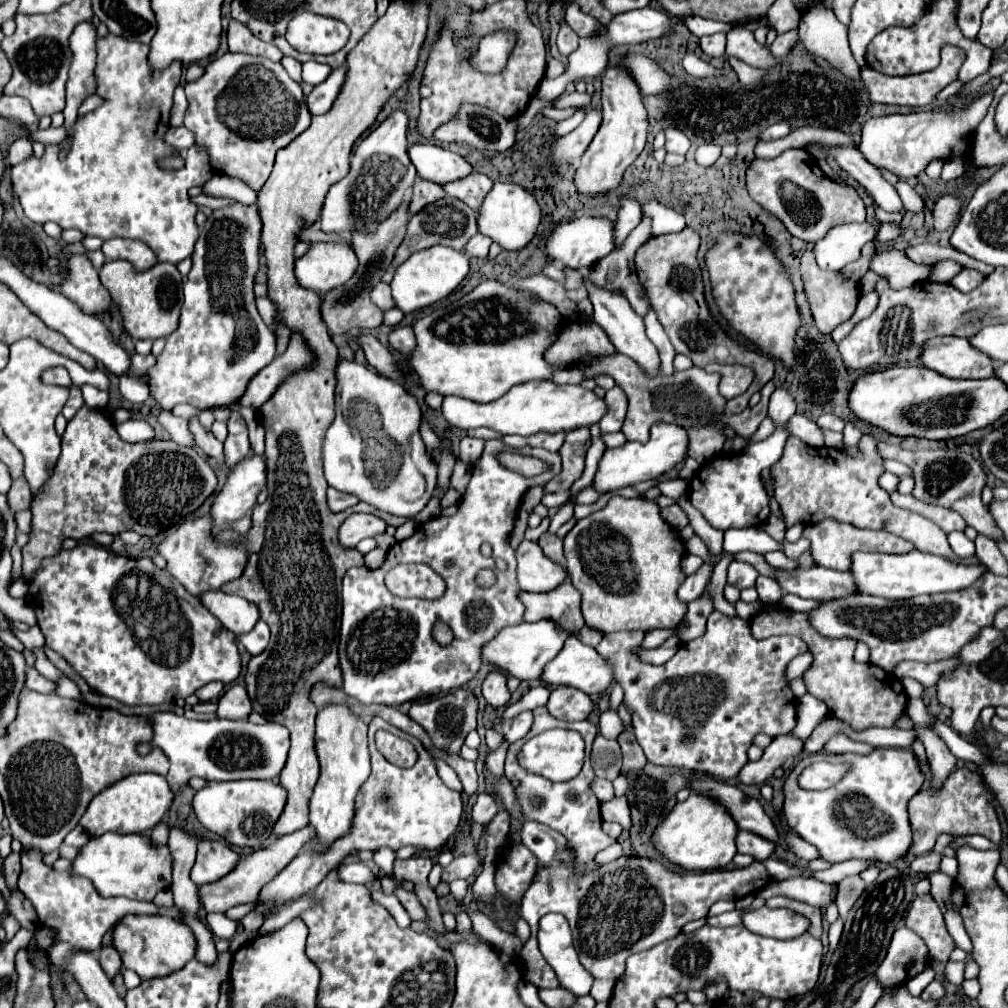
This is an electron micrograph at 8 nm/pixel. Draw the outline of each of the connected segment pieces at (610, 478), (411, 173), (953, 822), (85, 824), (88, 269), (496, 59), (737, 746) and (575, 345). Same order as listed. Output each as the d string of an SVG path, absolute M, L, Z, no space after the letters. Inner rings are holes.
M658 422L652 426L650 440L648 442L626 442L618 448L610 448L604 452L598 472L594 476L594 488L602 494L614 490L614 488L624 488L632 486L636 482L660 478L672 468L676 468L684 458L688 456L688 432L676 424L664 424Z
M394 110L376 130L372 130L358 144L350 158L350 172L342 180L332 184L326 194L320 212L322 232L362 230L362 234L372 234L376 232L376 226L404 202L406 190L414 184L416 178L416 168L408 158L406 128L406 112Z
M958 766L940 788L924 786L908 804L910 812L910 824L914 830L914 844L912 844L912 856L926 854L934 848L936 838L940 834L950 836L966 836L966 834L982 834L994 844L1002 840L1002 824L998 818L996 808L992 806L994 794L984 784L984 778L978 770L970 770L966 766Z
M152 772L132 774L94 796L86 814L80 820L80 826L90 836L100 836L106 832L128 832L128 834L144 832L154 828L158 822L162 822L164 814L172 806L172 800L174 800L174 792L170 790L164 776Z
M86 254L72 256L66 264L66 276L62 280L62 294L72 300L84 314L100 314L110 306L110 294L102 286L96 268Z
M498 30L498 32L486 34L478 44L478 50L474 50L470 54L470 66L474 66L474 70L486 72L486 74L502 72L514 44L516 44L514 32Z
M716 610L708 616L706 634L682 644L680 650L668 662L664 662L664 666L648 666L648 662L640 662L640 658L636 658L636 646L640 646L642 638L642 632L606 634L596 650L604 654L614 668L616 682L624 690L622 704L632 716L634 736L652 764L708 772L728 780L736 778L742 766L748 762L748 748L752 746L756 734L768 734L776 738L794 730L794 694L784 678L784 670L794 656L806 652L806 642L798 636L782 634L756 640L750 634L748 620L740 616L726 616Z
M570 322L562 328L556 344L546 352L546 360L550 364L568 364L576 362L576 358L600 358L614 354L612 342L608 334L594 322Z

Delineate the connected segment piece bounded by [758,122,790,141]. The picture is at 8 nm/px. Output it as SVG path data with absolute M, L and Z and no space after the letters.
M780 122L780 124L774 124L774 126L770 126L768 130L764 130L759 136L758 140L774 140L774 138L782 138L782 136L786 136L790 132L790 128L784 124L784 122Z

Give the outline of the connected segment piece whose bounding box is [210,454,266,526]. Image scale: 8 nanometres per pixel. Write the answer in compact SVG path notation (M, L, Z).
M248 456L228 476L224 488L216 496L210 516L214 524L236 522L248 516L256 504L258 492L266 486L266 462L262 456Z

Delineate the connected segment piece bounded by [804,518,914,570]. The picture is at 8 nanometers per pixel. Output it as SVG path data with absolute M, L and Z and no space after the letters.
M832 518L822 520L818 524L812 524L812 526L806 526L804 528L804 538L810 540L810 550L812 550L814 562L818 566L832 568L832 570L848 570L850 564L852 564L852 554L854 552L906 554L906 552L914 550L912 542L908 542L908 540L896 536L896 534L890 534L890 532L884 532L884 530L862 530L862 528L856 528L856 526L850 526L850 524L836 522Z

